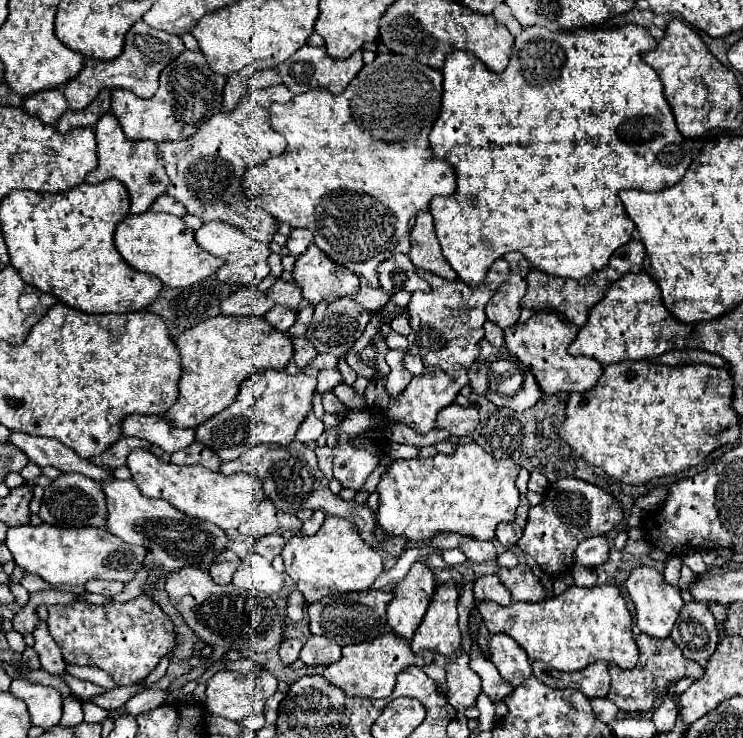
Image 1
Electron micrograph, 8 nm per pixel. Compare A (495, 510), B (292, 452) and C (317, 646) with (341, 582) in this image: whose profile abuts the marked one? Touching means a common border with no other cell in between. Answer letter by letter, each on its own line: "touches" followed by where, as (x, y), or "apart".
A: apart
B: touches (356, 528)
C: apart

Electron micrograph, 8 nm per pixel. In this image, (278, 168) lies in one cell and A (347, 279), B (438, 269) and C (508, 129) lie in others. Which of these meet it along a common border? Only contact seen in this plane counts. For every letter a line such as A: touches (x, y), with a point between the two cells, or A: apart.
A: touches (333, 260)
B: touches (413, 227)
C: touches (436, 154)

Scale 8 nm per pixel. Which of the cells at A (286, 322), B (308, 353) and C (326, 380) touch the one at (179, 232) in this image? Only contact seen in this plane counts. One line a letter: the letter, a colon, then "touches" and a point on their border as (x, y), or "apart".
A: apart
B: apart
C: apart

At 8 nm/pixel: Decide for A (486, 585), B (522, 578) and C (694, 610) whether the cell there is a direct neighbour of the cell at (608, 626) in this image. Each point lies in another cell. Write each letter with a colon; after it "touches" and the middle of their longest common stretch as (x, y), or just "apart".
A: touches (496, 603)
B: touches (530, 602)
C: apart

